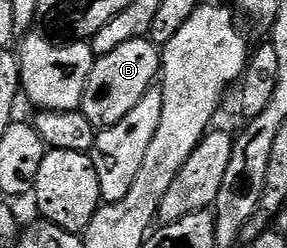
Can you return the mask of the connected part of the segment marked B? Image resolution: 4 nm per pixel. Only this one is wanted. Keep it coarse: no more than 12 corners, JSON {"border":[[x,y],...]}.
{"border":[[148,38],[94,59],[81,111],[115,126],[158,83],[162,49]]}

